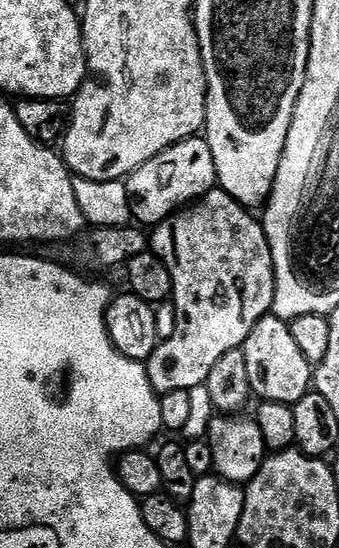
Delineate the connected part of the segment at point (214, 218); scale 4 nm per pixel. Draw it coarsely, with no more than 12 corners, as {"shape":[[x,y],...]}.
{"shape":[[217,188],[151,231],[174,334],[146,363],[196,392],[270,314],[263,221]]}

